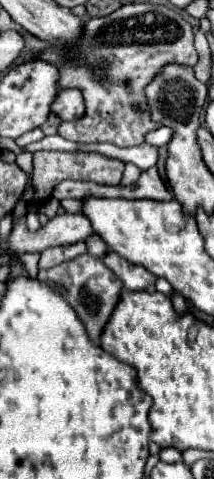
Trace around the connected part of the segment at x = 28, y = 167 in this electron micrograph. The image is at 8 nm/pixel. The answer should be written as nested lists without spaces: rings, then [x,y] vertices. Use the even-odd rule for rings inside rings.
[[[23,152],[17,155],[16,157],[16,163],[17,165],[24,171],[29,174],[29,182],[27,184],[27,189],[31,186],[31,177],[32,177],[32,171],[33,171],[33,154],[29,152]]]

